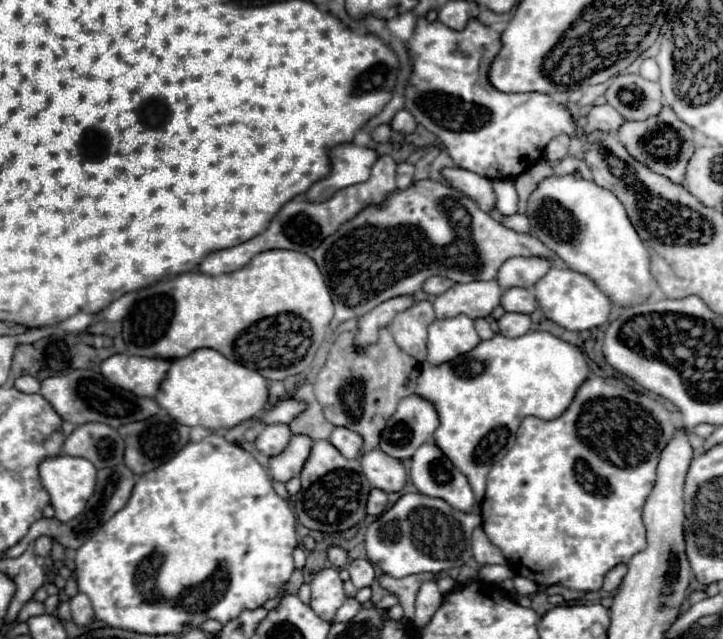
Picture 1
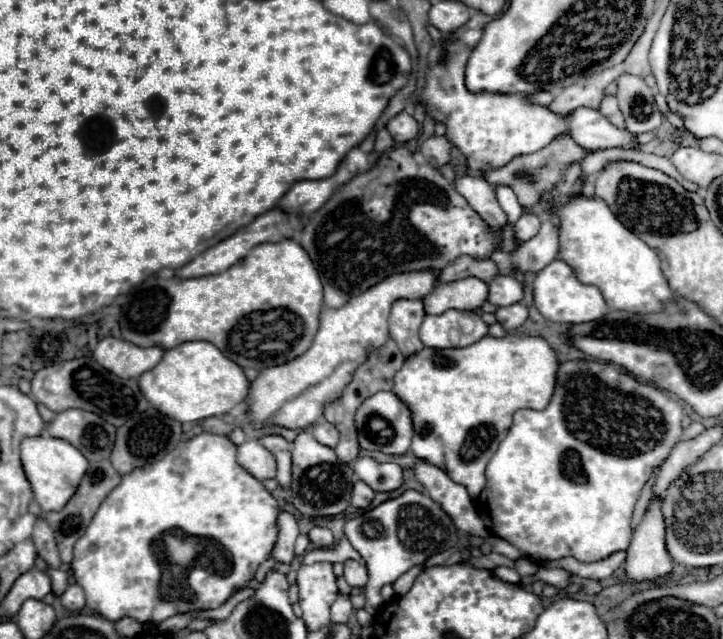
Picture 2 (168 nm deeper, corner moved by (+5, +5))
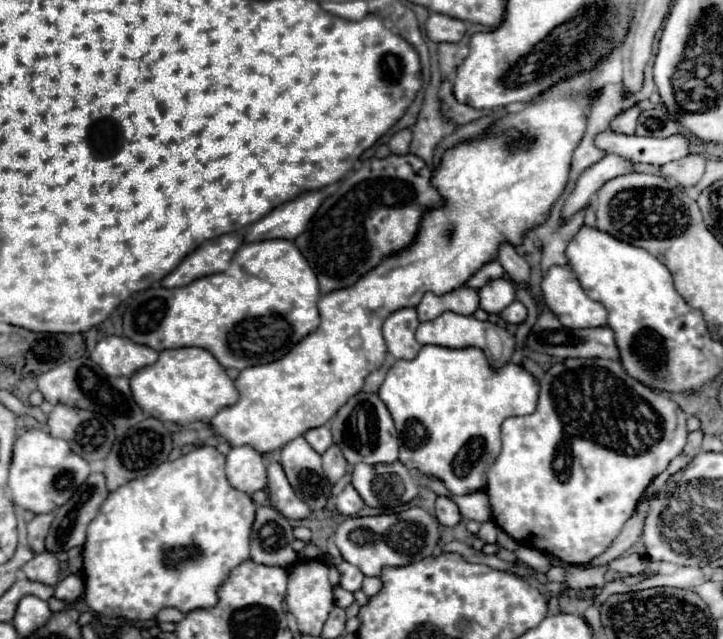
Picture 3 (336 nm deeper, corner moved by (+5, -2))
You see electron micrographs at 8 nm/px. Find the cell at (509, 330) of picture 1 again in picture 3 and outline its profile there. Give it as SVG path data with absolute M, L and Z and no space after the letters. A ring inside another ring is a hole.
M514 301L510 307L506 307L506 309L500 313L500 317L502 317L506 323L510 323L510 325L520 325L520 323L524 323L524 319L526 319L526 307L524 307L520 301Z

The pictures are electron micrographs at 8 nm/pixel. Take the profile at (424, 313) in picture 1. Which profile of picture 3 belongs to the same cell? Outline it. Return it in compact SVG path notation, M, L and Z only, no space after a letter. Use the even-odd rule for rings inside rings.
M398 309L384 321L384 339L394 359L414 359L422 345L414 339L420 321L416 309Z

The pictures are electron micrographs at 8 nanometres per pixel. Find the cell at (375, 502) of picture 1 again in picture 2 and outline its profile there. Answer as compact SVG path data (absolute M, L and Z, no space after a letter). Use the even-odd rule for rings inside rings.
M358 480L358 482L354 484L354 488L352 488L352 500L350 500L350 504L352 504L354 508L366 510L366 508L370 506L372 498L374 498L374 490L372 490L368 484L364 484L364 482Z

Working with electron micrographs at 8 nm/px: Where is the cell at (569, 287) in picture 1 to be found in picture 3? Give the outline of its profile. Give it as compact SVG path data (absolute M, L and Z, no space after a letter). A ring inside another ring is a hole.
M568 265L550 267L542 279L544 305L570 329L602 327L608 321L606 307L590 299Z

